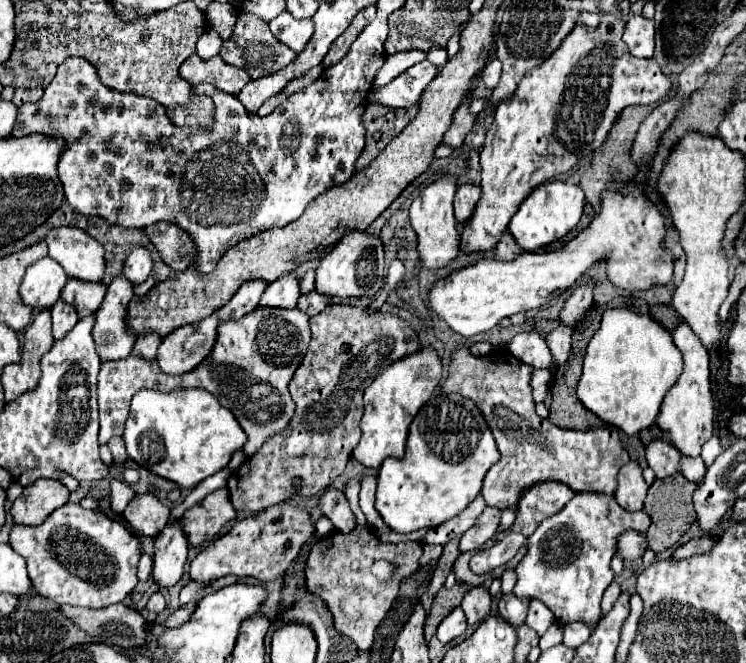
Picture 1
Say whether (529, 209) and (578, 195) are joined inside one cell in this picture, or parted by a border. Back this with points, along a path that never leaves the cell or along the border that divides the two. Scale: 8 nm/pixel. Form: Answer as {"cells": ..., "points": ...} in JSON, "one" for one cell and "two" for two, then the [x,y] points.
{"cells":"one","points":[[574,204]]}

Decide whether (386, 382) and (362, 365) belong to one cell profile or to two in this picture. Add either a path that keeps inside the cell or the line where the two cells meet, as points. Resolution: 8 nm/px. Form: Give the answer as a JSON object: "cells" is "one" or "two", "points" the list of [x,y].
{"cells":"two","points":[[363,414],[363,395],[368,386],[394,362],[414,354]]}

